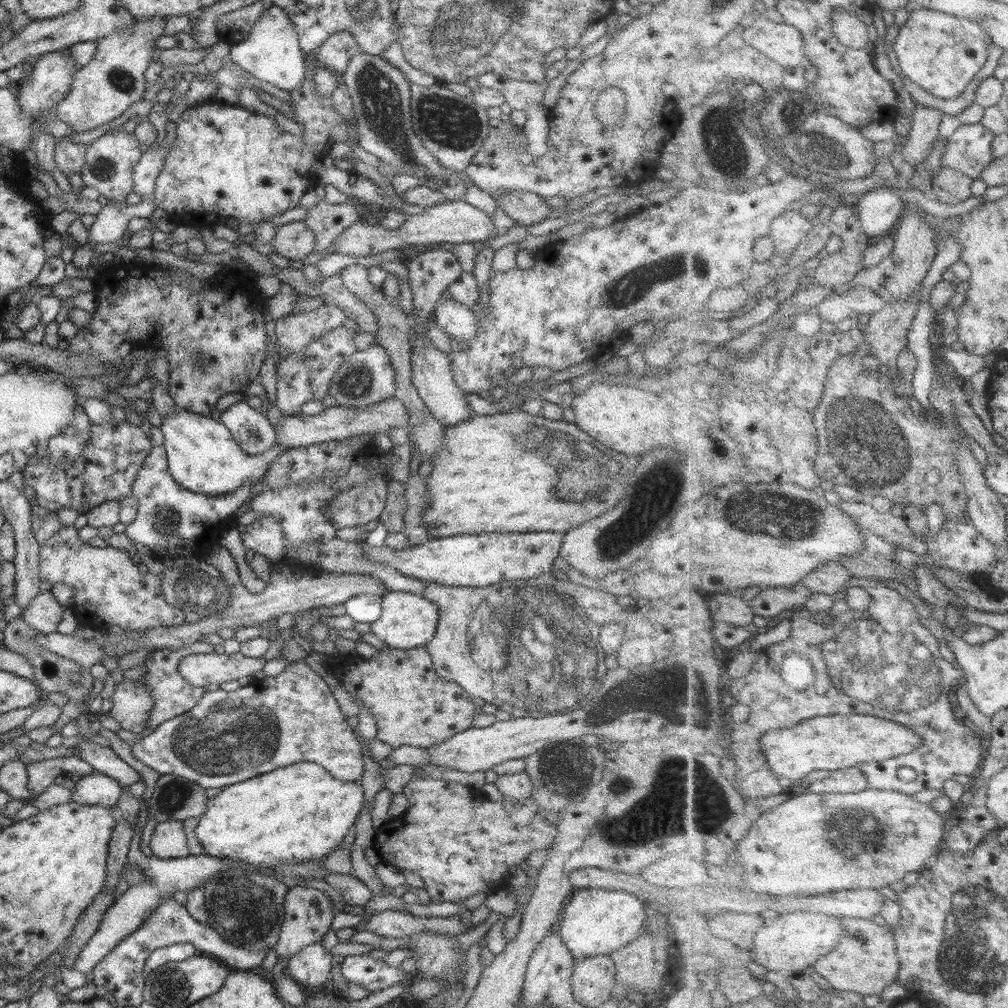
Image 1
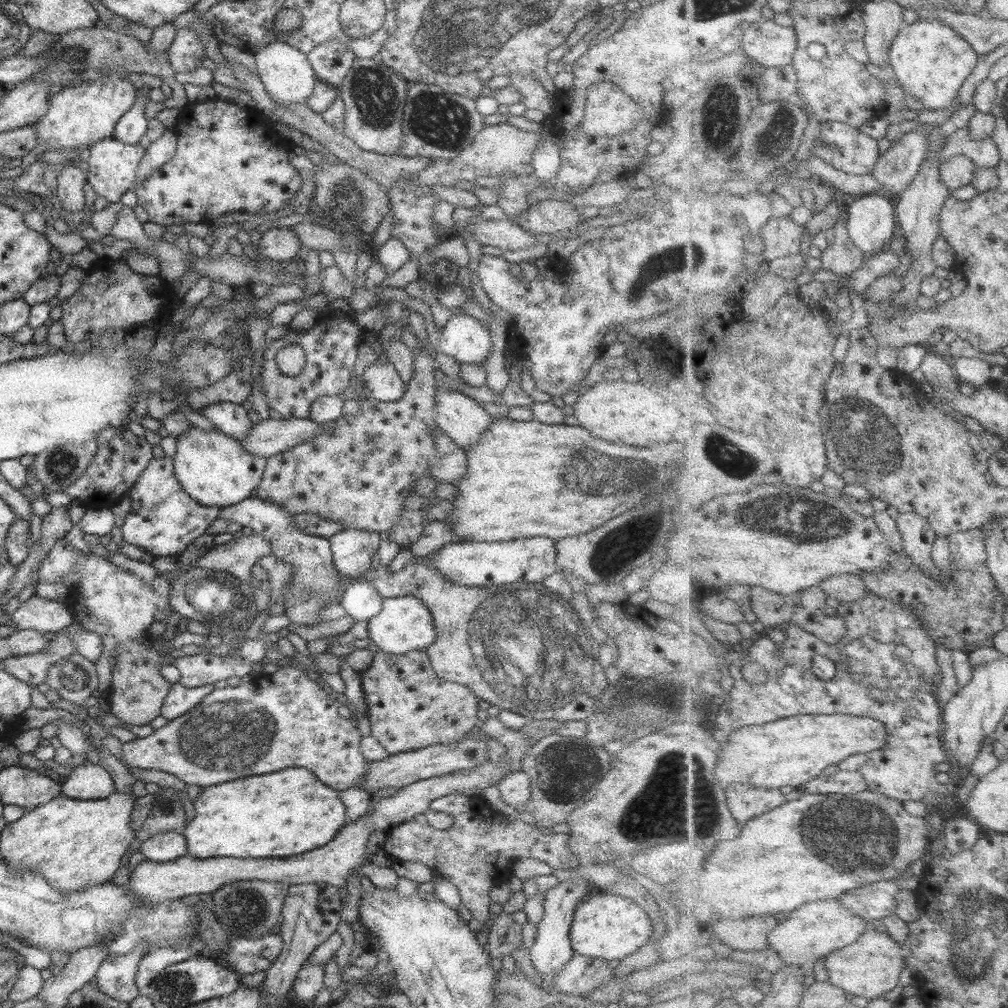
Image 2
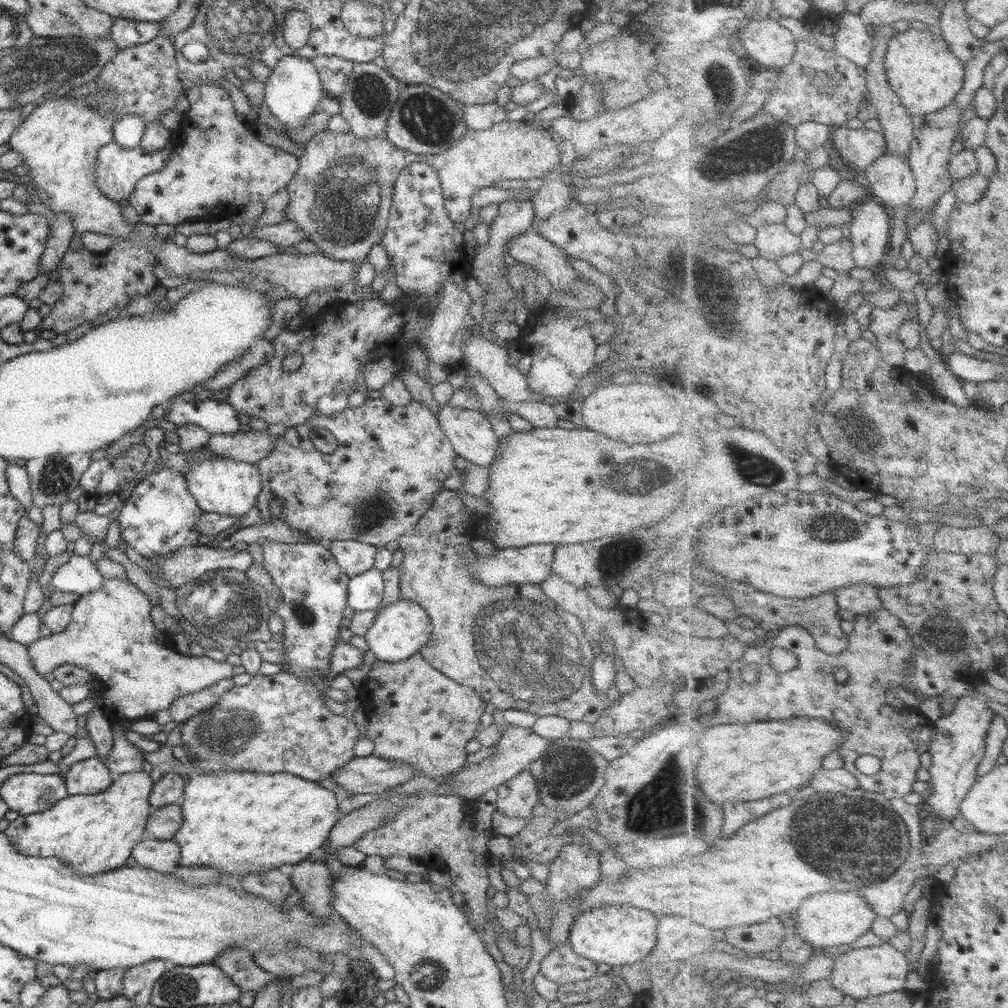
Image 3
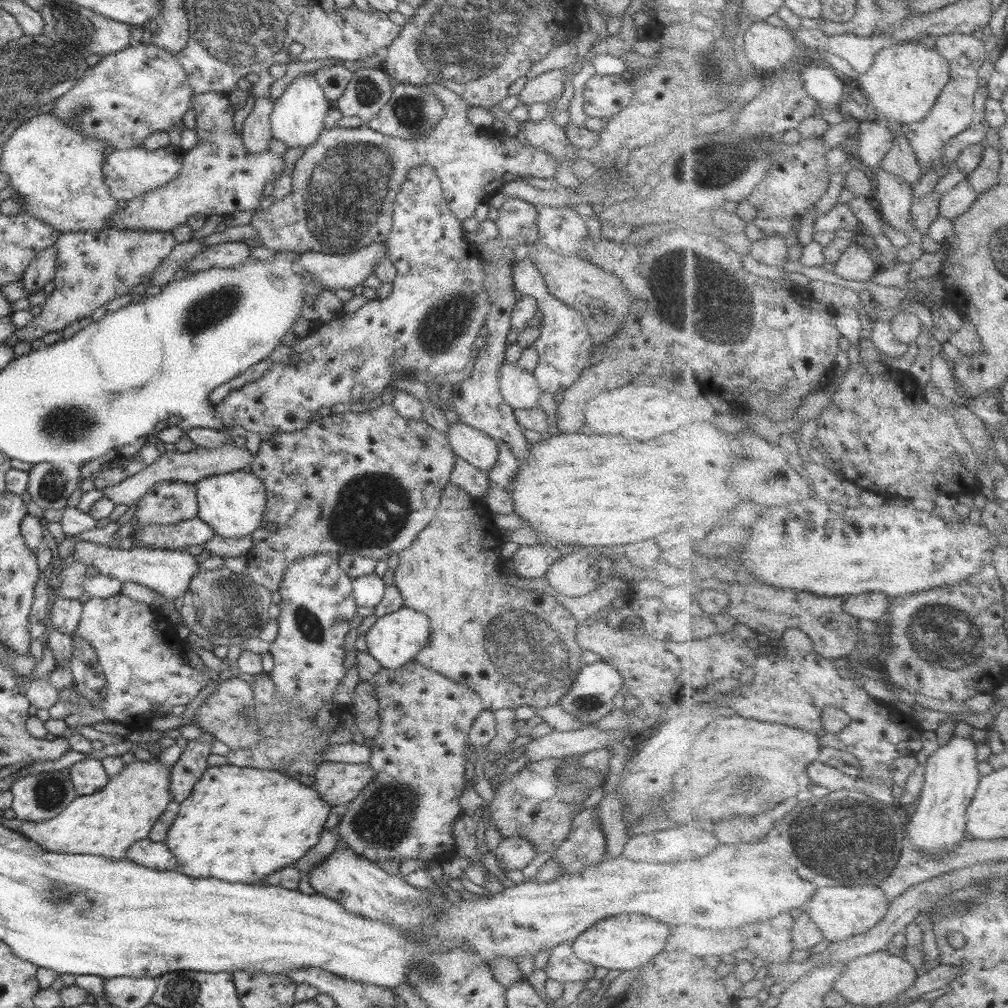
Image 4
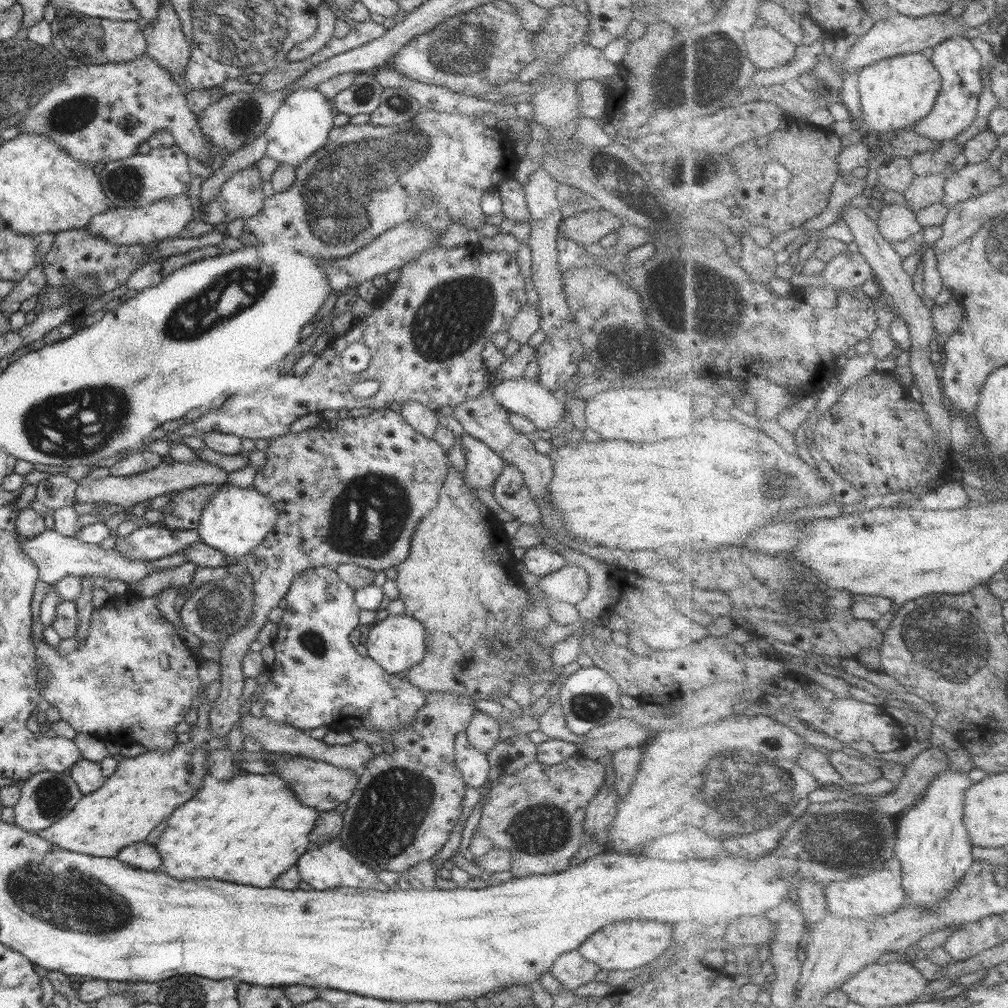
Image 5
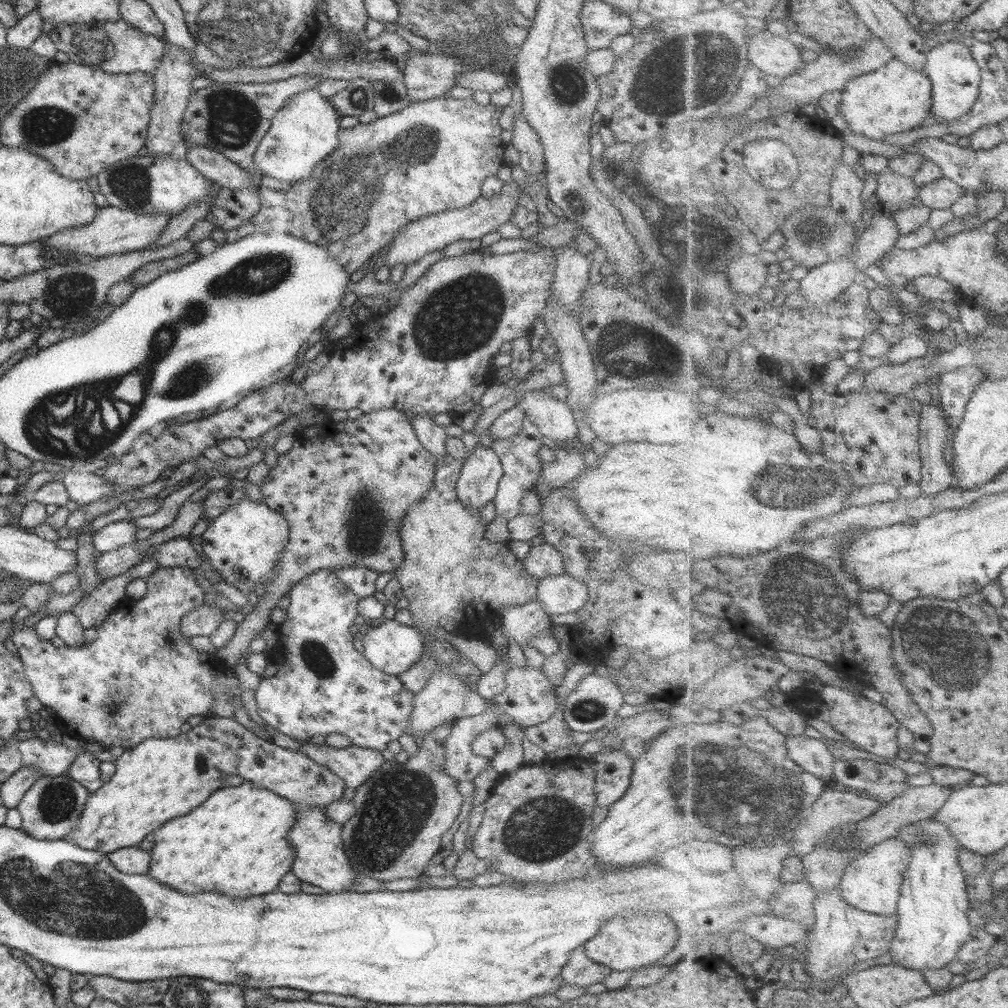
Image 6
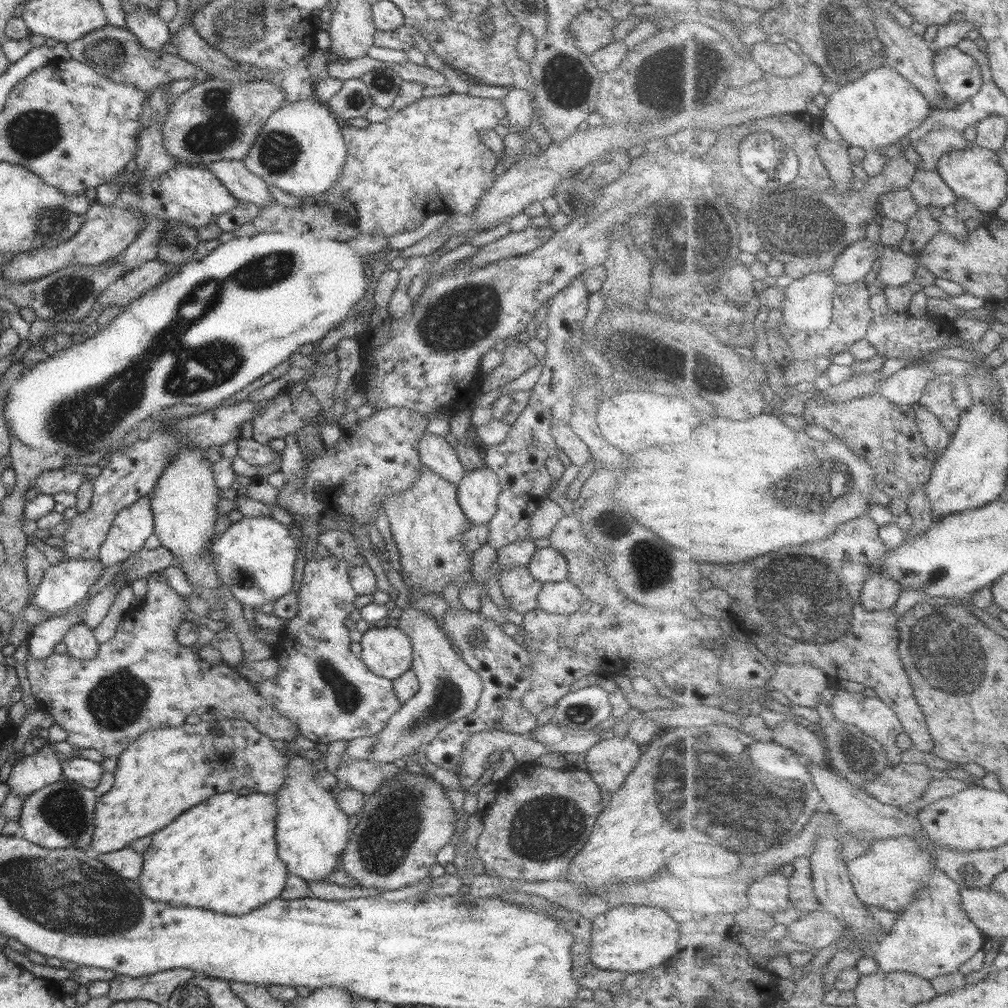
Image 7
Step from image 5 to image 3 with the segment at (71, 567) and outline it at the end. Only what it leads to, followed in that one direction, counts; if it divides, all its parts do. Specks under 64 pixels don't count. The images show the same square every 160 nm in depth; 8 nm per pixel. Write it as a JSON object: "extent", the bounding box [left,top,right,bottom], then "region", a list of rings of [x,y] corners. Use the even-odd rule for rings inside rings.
{"extent":[147,544,253,590],"region":[[[214,544],[182,547],[172,554],[157,554],[147,559],[155,564],[157,575],[164,577],[174,590],[209,570],[232,568],[246,572],[253,563],[252,555],[248,551],[234,547],[223,549]]]}

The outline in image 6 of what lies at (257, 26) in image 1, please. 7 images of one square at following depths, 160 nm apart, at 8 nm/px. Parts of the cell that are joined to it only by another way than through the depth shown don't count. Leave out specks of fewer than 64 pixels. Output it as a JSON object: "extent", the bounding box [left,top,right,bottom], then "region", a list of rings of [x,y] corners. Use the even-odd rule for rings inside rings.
{"extent":[253,88,340,185],"region":[[[317,88],[287,98],[254,153],[253,161],[258,172],[263,177],[270,176],[280,182],[290,182],[291,185],[310,178],[316,164],[337,147],[340,119],[339,112]]]}

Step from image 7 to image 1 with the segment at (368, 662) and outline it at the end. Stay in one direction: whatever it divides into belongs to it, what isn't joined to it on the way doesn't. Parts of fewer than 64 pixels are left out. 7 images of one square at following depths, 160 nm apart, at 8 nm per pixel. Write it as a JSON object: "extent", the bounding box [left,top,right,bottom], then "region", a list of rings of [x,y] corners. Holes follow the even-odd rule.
{"extent":[371,591,439,650],"region":[[[387,591],[382,597],[382,614],[371,624],[371,631],[377,638],[385,642],[388,647],[398,650],[426,647],[427,642],[436,634],[439,623],[438,605],[422,595],[409,592]]]}

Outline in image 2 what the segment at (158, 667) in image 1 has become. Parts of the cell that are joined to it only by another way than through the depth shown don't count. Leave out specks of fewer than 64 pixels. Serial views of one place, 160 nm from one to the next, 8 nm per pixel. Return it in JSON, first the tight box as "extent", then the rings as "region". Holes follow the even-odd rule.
{"extent":[161,683,218,721],"region":[[[178,683],[173,684],[161,707],[162,718],[167,721],[175,720],[178,716],[190,711],[190,708],[196,707],[196,704],[200,704],[204,700],[204,696],[208,696],[217,687],[218,684],[198,688],[186,688]]]}

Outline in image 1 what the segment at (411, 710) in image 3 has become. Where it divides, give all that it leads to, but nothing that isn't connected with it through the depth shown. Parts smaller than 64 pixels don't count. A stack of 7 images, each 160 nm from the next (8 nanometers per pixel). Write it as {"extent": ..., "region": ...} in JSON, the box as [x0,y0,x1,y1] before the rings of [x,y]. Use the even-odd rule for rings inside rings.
{"extent":[326,647,476,749],"region":[[[387,647],[370,660],[342,650],[326,656],[332,660],[332,674],[342,689],[360,699],[376,719],[376,739],[393,749],[401,746],[428,749],[473,728],[476,705],[469,701],[470,696],[460,685],[438,676],[426,647],[408,650]]]}

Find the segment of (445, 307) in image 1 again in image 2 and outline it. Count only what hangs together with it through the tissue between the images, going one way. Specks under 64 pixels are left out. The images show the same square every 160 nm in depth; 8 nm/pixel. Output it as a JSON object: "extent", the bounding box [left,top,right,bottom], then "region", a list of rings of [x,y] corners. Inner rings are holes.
{"extent":[435,313,490,364],"region":[[[452,313],[435,352],[454,356],[459,363],[484,364],[490,352],[488,328],[466,313]]]}

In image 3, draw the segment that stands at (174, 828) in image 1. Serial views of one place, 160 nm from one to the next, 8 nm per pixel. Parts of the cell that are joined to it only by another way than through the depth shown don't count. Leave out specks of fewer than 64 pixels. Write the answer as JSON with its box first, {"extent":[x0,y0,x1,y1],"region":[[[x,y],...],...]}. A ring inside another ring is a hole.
{"extent":[132,837,181,873],"region":[[[144,837],[132,849],[132,858],[137,866],[156,872],[173,873],[181,864],[181,848],[176,841],[170,839],[161,841]]]}

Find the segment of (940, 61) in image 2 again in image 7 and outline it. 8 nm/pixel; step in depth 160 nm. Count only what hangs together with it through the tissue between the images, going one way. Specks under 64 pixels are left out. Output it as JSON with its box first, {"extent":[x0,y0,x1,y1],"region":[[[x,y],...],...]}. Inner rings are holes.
{"extent":[824,66,934,153],"region":[[[893,66],[872,69],[860,80],[844,85],[828,98],[824,111],[842,136],[852,146],[859,146],[867,153],[880,147],[898,145],[902,138],[923,126],[932,116],[934,105],[925,92]]]}

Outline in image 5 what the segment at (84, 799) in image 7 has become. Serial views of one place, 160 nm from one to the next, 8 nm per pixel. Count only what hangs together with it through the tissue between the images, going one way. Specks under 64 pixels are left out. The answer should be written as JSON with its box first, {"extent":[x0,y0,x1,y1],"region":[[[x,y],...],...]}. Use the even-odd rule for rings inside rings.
{"extent":[13,771,83,832],"region":[[[69,771],[37,772],[22,784],[20,800],[13,806],[15,818],[13,823],[28,832],[44,830],[56,821],[62,820],[83,798]]]}

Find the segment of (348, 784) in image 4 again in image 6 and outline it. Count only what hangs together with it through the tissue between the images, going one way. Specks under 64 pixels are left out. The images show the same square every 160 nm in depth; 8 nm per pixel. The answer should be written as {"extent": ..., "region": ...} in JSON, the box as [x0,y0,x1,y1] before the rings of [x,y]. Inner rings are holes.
{"extent":[66,716,347,855],"region":[[[219,716],[206,717],[187,734],[172,738],[148,738],[134,748],[126,749],[115,760],[116,772],[108,782],[90,796],[84,805],[77,825],[67,834],[66,840],[74,842],[80,848],[100,851],[104,855],[116,852],[120,848],[138,846],[147,834],[184,812],[192,812],[204,800],[224,787],[224,779],[230,774],[239,774],[260,788],[274,792],[277,796],[297,806],[326,807],[343,798],[347,786],[339,776],[324,766],[316,764],[299,750],[292,751],[278,747],[278,741],[266,741],[247,730],[235,718]]]}

